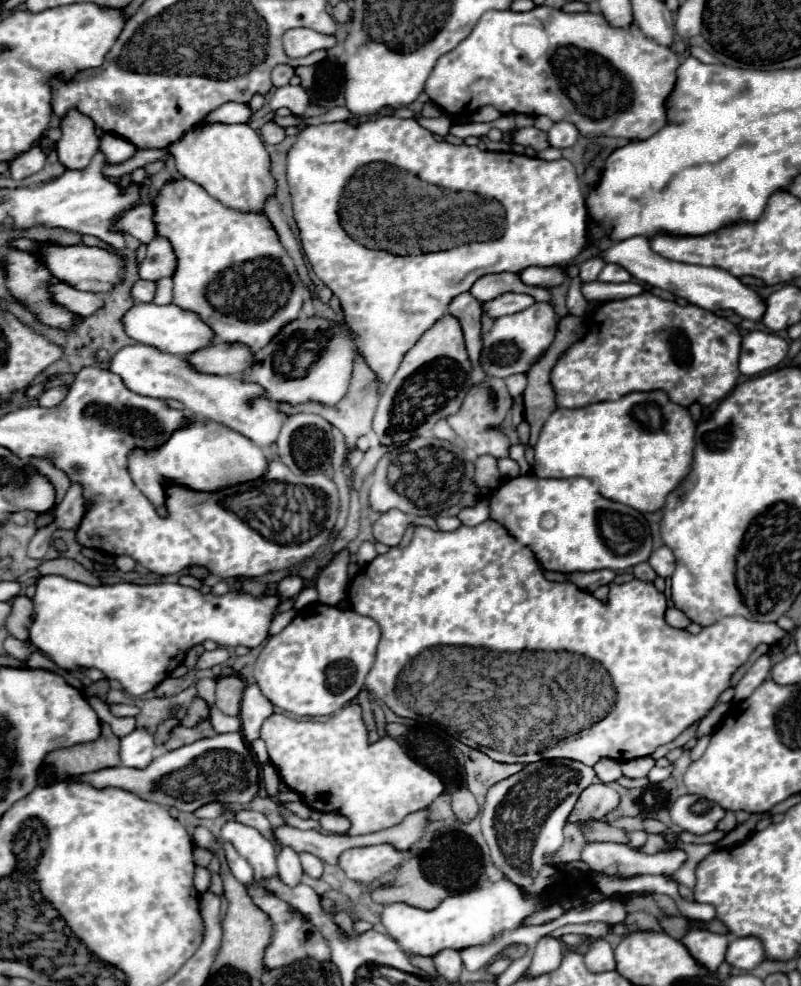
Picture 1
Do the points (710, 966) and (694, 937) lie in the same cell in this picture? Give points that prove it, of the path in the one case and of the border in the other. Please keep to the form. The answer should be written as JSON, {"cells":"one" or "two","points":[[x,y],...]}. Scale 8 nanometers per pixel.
{"cells":"one","points":[[705,950]]}

